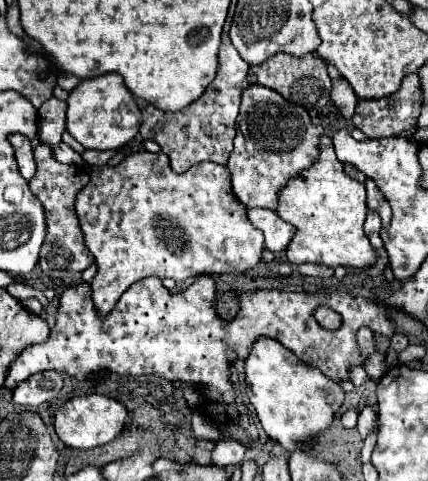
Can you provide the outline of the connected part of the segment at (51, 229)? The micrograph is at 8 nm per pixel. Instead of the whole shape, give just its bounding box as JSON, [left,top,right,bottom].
[29,144,95,278]

